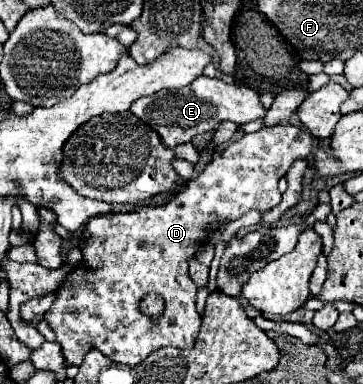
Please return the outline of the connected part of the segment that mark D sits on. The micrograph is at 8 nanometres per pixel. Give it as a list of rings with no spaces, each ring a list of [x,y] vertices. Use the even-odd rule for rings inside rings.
[[[278,124],[274,128],[262,128],[254,134],[244,134],[236,142],[228,144],[228,148],[220,156],[214,156],[200,176],[188,180],[186,188],[178,192],[168,204],[142,208],[136,212],[110,212],[92,218],[86,224],[80,242],[84,256],[82,262],[62,282],[54,306],[44,314],[44,320],[48,320],[50,328],[56,334],[56,342],[62,344],[66,362],[80,366],[86,352],[90,348],[98,348],[114,362],[136,366],[158,348],[192,348],[198,338],[202,316],[196,310],[198,288],[188,274],[188,260],[200,246],[206,244],[206,238],[214,226],[214,218],[220,216],[236,220],[250,210],[266,212],[276,206],[282,198],[278,192],[278,180],[290,170],[294,160],[308,158],[310,150],[312,134],[298,126]],[[146,294],[158,294],[164,300],[164,312],[158,316],[158,320],[152,320],[140,310],[140,300]]]

